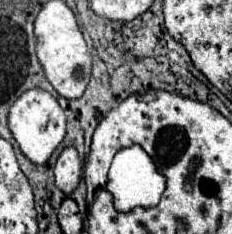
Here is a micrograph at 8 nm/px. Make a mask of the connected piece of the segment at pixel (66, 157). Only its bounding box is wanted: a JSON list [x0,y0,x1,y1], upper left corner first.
[54,148,83,196]

